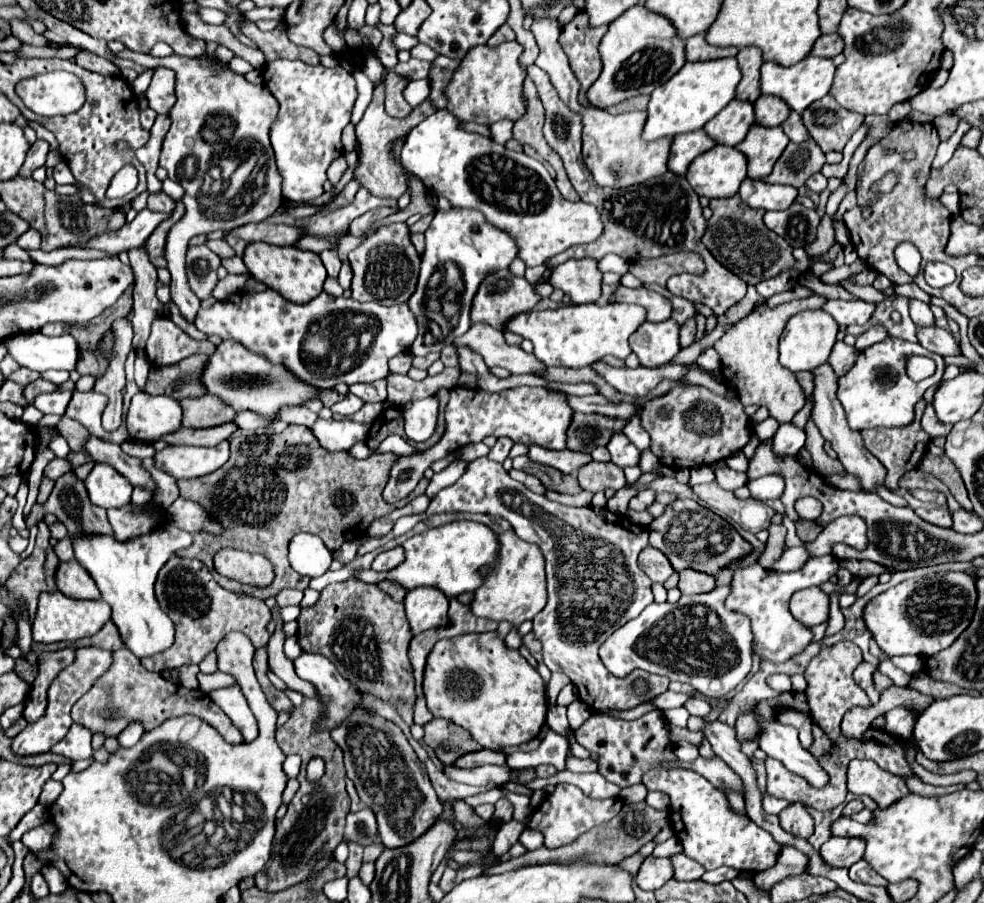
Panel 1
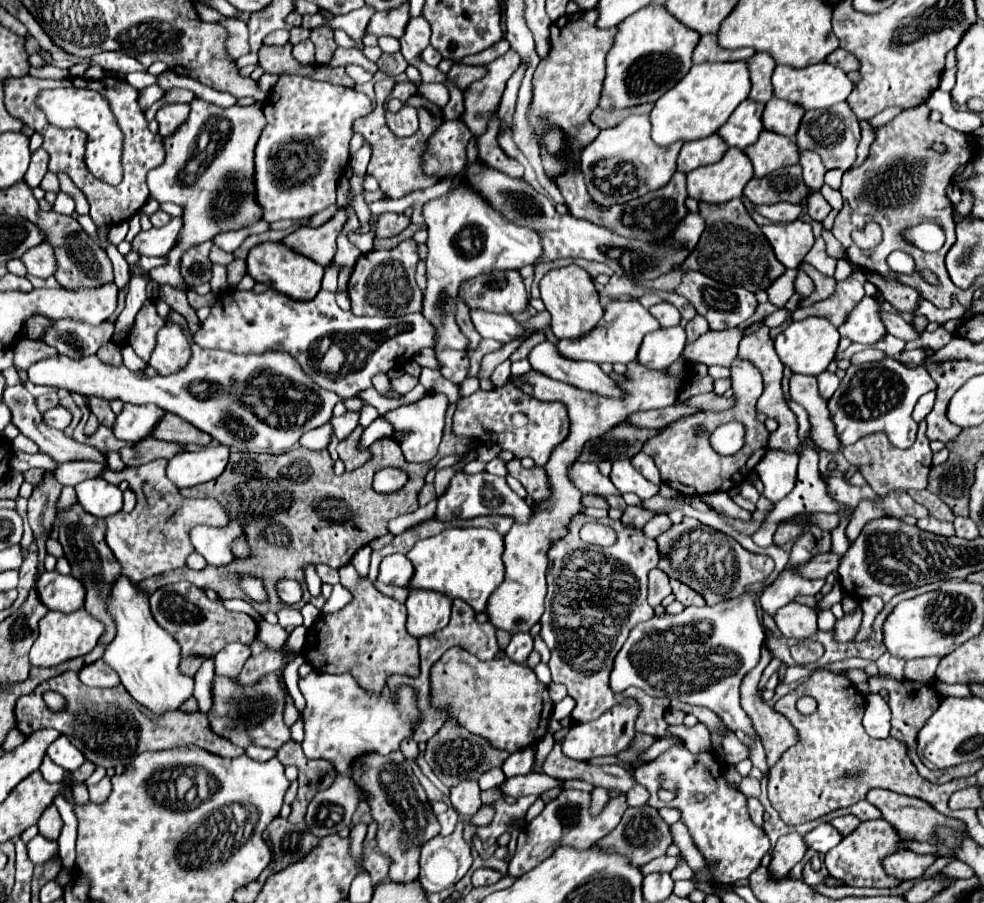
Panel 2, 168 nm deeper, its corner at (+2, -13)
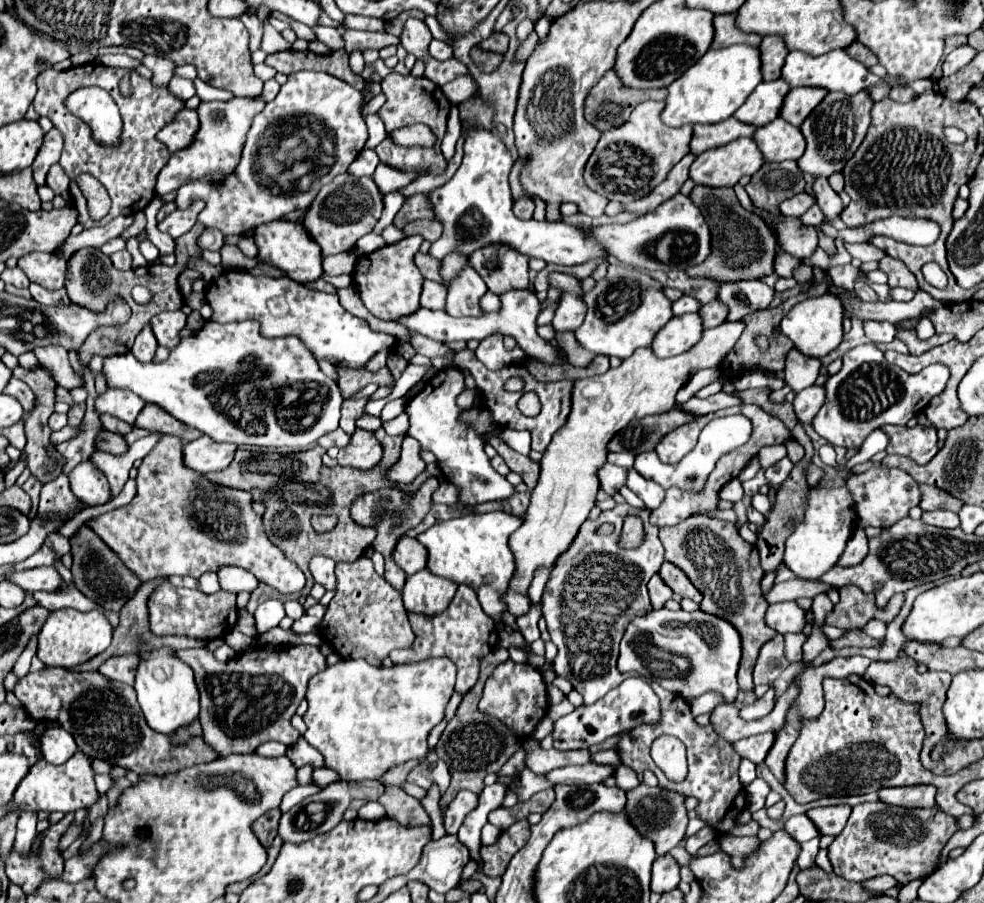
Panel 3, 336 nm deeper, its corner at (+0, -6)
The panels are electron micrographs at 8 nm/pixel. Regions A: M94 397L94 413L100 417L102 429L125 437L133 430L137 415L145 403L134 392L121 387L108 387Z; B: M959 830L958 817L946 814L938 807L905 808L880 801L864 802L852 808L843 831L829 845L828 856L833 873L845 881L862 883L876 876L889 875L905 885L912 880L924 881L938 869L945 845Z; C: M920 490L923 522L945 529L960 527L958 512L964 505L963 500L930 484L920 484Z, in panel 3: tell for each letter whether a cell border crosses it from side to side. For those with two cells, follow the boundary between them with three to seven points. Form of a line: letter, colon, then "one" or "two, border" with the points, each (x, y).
A: two, border (100, 417), (103, 413), (108, 413), (133, 425)
B: one
C: two, border (923, 511), (940, 508), (957, 513)

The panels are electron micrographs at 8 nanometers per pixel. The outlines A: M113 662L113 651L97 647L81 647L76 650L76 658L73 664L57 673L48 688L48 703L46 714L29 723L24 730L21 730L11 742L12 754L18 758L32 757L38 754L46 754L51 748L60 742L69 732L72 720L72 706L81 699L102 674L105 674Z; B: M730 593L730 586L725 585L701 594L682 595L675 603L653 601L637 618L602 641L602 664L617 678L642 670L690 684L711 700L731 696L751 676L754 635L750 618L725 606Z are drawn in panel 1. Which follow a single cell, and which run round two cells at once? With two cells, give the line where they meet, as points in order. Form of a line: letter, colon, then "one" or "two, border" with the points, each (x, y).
A: one
B: one

